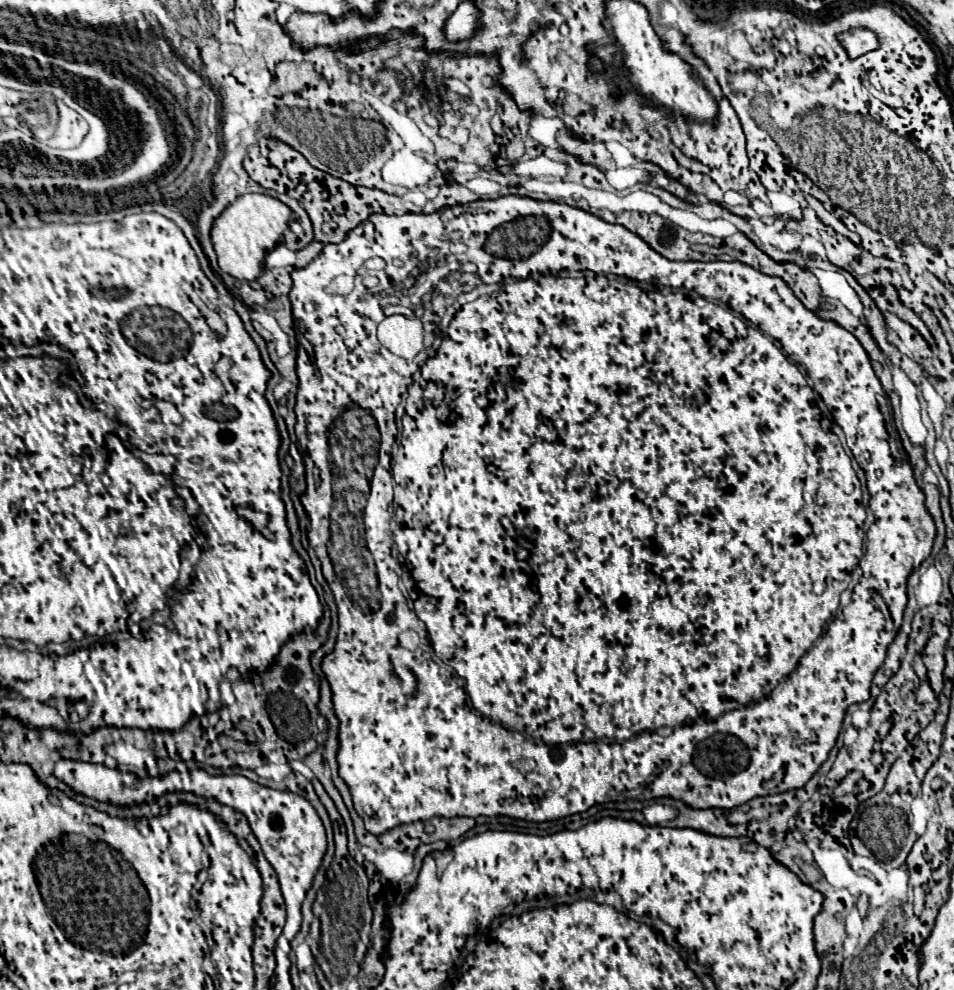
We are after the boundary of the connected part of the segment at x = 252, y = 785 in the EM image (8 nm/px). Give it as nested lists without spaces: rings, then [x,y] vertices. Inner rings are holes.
[[[200,768],[190,772],[188,788],[198,796],[216,798],[218,802],[240,810],[248,818],[250,828],[252,828],[254,836],[258,838],[266,860],[274,866],[274,870],[278,874],[280,888],[282,888],[284,900],[286,900],[287,914],[282,936],[286,940],[292,940],[296,936],[296,932],[300,928],[300,920],[302,920],[300,904],[302,904],[306,890],[310,888],[312,878],[314,878],[314,874],[322,862],[322,856],[326,852],[326,832],[324,832],[324,826],[322,826],[316,810],[312,808],[312,804],[298,794],[260,786],[258,782],[252,782],[240,774],[210,776],[206,770],[200,770]]]

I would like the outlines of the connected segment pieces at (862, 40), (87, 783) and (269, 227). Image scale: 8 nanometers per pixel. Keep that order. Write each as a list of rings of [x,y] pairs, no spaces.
[[[850,28],[846,32],[840,32],[838,42],[842,44],[848,58],[852,58],[852,60],[860,58],[862,54],[872,52],[880,46],[876,32],[872,32],[870,28]]]
[[[58,760],[56,768],[54,768],[54,776],[58,776],[60,780],[64,780],[70,788],[74,788],[76,792],[96,798],[96,800],[106,800],[112,804],[140,804],[140,802],[148,802],[152,800],[156,794],[148,792],[146,788],[146,780],[138,778],[136,774],[130,772],[120,772],[118,768],[106,768],[104,764],[84,764],[78,760]]]
[[[266,194],[238,196],[212,224],[212,244],[218,254],[218,266],[238,280],[256,280],[262,272],[264,256],[278,242],[288,228],[292,212],[288,206]]]

